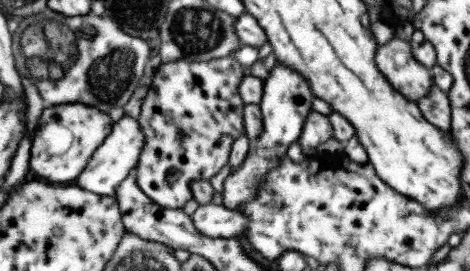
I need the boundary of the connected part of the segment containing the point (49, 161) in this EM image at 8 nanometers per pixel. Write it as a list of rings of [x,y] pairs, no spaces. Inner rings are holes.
[[[86,103],[44,108],[38,123],[34,131],[31,170],[35,177],[64,183],[76,180],[85,171],[114,129],[109,113]]]

